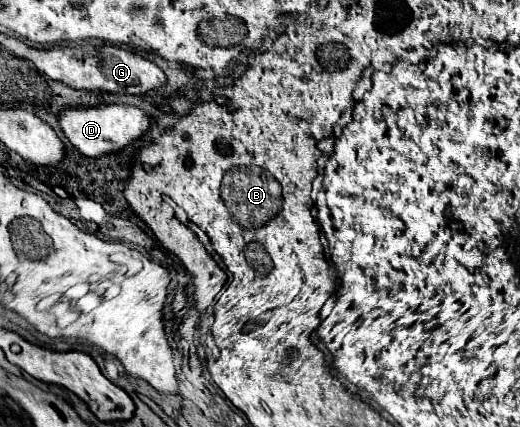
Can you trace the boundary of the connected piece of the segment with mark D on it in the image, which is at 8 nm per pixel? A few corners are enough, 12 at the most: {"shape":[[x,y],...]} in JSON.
{"shape":[[129,105],[65,107],[59,127],[101,157],[137,141],[149,117]]}

